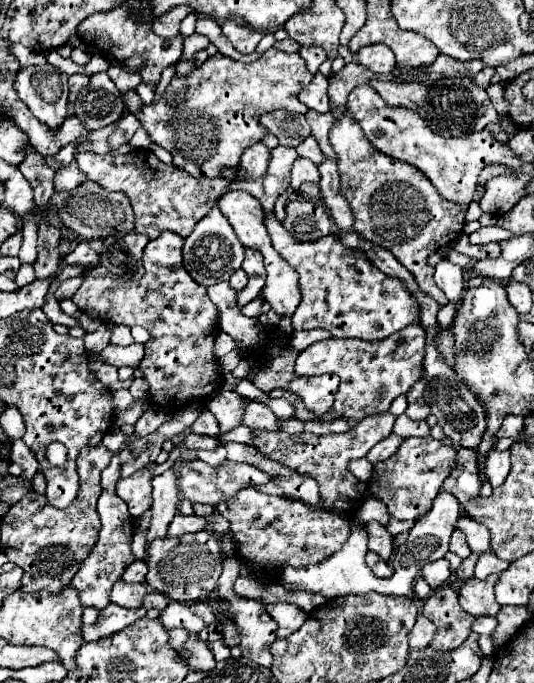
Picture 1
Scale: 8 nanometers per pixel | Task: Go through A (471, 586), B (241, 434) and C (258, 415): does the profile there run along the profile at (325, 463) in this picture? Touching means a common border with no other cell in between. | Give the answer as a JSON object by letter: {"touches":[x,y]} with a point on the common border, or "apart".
{"A":"apart","B":{"touches":[254,437]},"C":{"touches":[269,431]}}

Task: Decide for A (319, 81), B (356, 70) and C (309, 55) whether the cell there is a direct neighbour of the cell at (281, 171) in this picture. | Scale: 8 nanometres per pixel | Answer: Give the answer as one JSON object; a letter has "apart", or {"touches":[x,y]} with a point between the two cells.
{"A":"apart","B":"apart","C":"apart"}

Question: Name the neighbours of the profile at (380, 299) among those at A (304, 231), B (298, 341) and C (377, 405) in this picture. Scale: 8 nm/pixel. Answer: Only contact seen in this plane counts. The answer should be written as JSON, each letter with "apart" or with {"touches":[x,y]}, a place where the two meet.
{"A":{"touches":[298,239]},"B":{"touches":[315,328]},"C":{"touches":[376,339]}}

